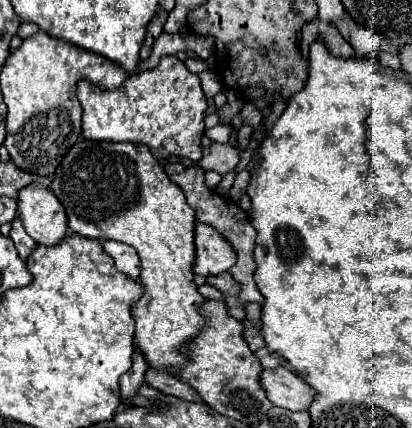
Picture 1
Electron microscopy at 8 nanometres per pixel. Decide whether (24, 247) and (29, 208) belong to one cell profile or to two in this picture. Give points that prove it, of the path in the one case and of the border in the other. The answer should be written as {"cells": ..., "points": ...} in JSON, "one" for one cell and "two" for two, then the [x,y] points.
{"cells":"two","points":[[18,216],[21,220],[21,223],[24,225],[26,232],[36,241],[37,245]]}

